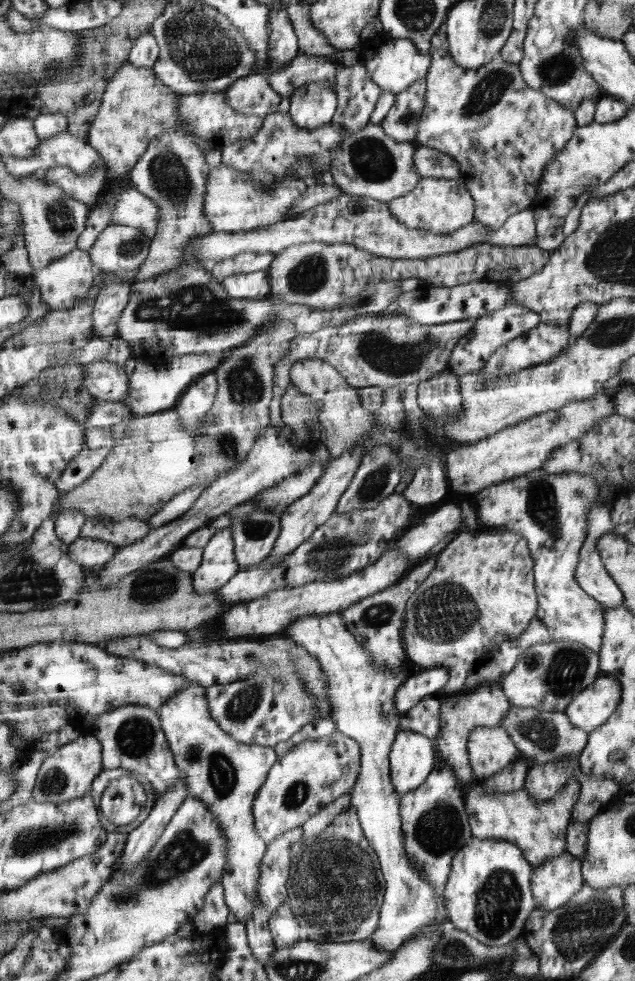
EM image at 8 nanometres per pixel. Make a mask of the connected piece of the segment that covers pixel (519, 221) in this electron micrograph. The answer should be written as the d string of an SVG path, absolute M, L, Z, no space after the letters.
M526 208L510 216L498 231L487 234L487 243L498 246L524 246L534 244L537 237L536 217L533 210Z

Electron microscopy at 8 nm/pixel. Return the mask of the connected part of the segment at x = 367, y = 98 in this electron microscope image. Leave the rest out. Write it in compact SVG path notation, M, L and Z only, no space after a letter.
M360 63L349 67L340 67L337 71L337 107L332 123L338 123L343 128L343 135L348 136L362 130L369 123L372 111L380 98L381 88L376 84L365 66Z

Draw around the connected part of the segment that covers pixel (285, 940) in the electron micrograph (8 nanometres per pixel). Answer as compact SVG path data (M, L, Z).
M289 902L281 904L271 918L269 929L275 946L287 948L299 941L300 926Z

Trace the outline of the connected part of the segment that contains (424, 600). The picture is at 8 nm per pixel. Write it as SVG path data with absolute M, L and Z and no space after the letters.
M461 531L437 555L438 566L412 593L407 602L406 626L402 630L407 659L423 669L456 664L460 658L460 690L465 686L468 668L490 646L511 641L523 634L535 618L539 601L536 591L535 561L528 540L516 533Z

